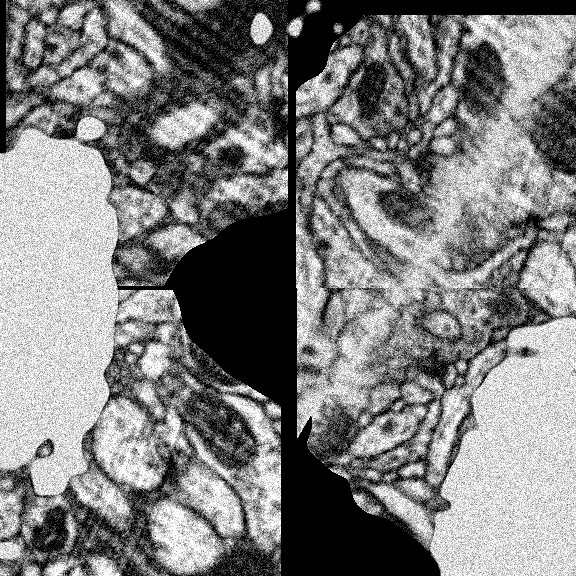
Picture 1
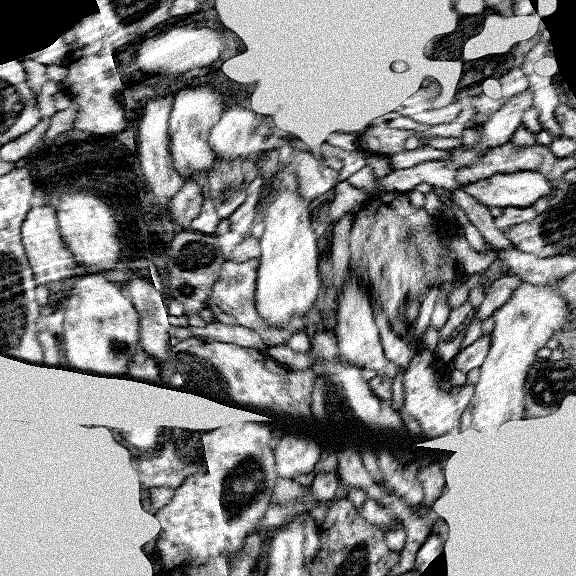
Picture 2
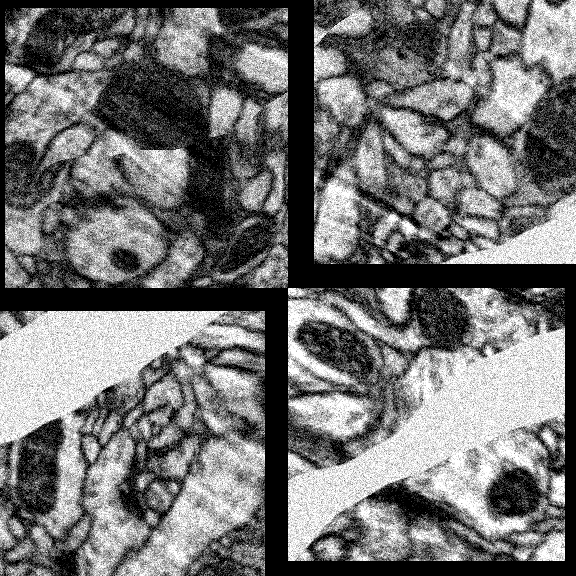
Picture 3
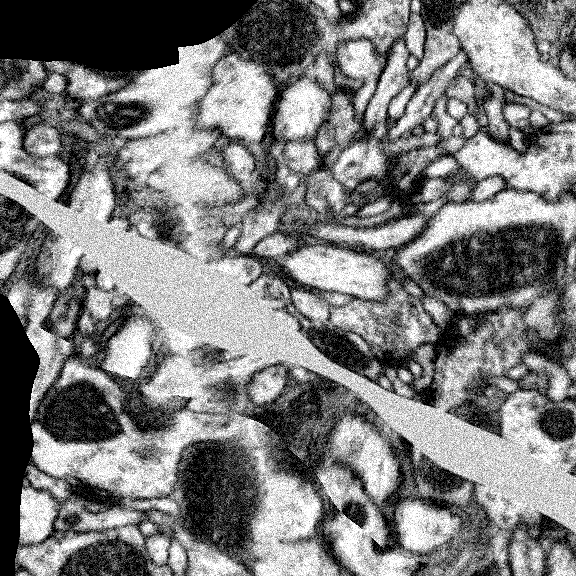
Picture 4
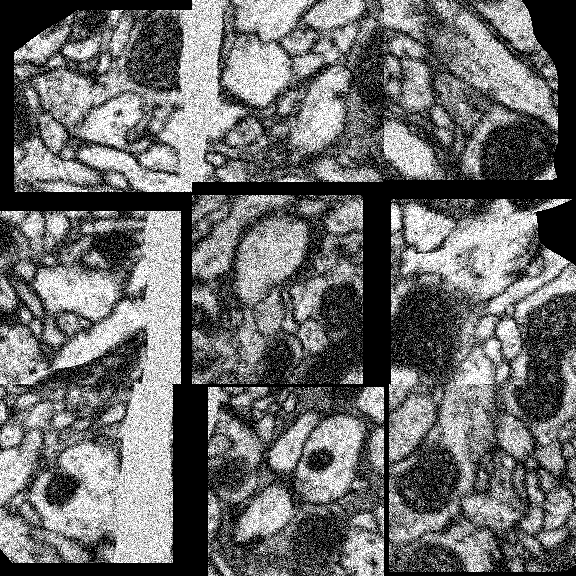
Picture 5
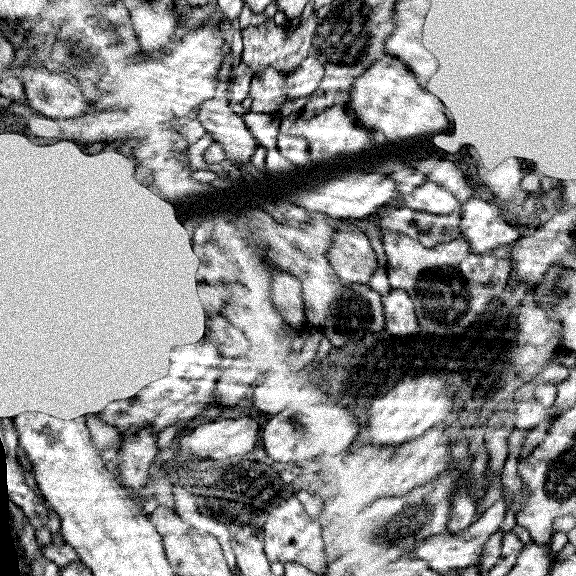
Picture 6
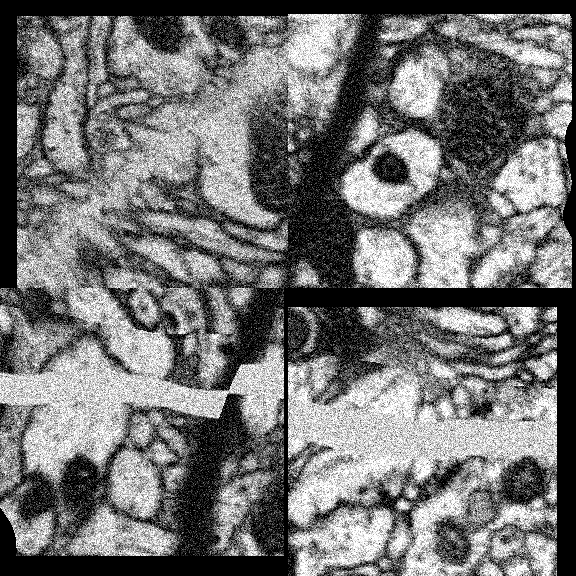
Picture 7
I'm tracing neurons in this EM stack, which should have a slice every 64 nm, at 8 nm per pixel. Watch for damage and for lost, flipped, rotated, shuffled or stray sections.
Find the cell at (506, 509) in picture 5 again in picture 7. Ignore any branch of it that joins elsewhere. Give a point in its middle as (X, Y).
(522, 313)

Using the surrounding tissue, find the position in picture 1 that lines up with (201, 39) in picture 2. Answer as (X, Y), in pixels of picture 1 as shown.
(154, 143)

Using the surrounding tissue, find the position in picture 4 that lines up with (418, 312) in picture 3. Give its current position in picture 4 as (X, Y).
(439, 497)

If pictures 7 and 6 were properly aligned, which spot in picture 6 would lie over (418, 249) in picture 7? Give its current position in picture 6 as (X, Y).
(374, 457)

